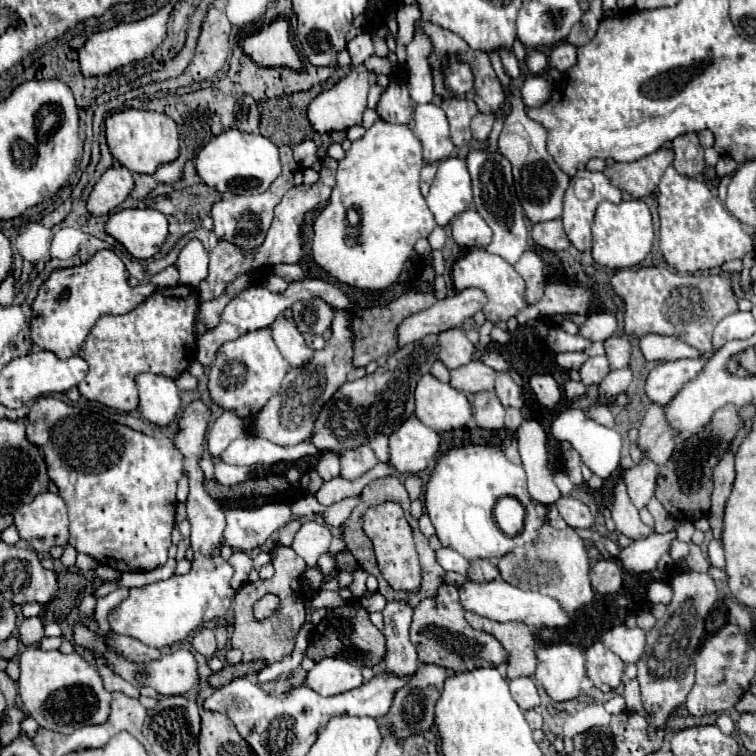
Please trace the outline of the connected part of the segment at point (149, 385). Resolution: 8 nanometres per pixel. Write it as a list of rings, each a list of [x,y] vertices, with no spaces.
[[[151,372],[137,376],[139,386],[139,410],[145,420],[157,426],[171,426],[177,422],[181,410],[179,388],[171,378],[157,376]]]

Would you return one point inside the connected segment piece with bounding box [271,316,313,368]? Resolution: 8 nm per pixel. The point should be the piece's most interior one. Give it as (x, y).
(291, 344)

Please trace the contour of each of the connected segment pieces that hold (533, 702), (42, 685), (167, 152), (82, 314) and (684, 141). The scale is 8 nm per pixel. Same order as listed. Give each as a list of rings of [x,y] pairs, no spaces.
[[[515,678],[515,680],[509,680],[509,686],[521,710],[531,710],[539,706],[539,694],[537,694],[533,678]]]
[[[27,646],[19,656],[19,666],[21,678],[17,686],[23,708],[41,728],[71,734],[77,728],[107,722],[111,694],[103,688],[95,666],[85,662],[77,652],[61,654],[59,650],[45,652],[39,646]]]
[[[127,108],[105,120],[107,144],[113,154],[125,168],[139,174],[153,174],[157,166],[173,162],[179,156],[179,132],[177,124],[159,112],[151,110],[133,110]]]
[[[99,250],[87,264],[81,264],[75,268],[65,268],[65,270],[55,270],[45,280],[45,284],[41,286],[41,290],[33,302],[35,320],[31,322],[31,340],[41,350],[49,350],[49,352],[57,354],[61,360],[67,360],[67,358],[79,354],[89,330],[95,326],[95,322],[101,316],[105,316],[105,314],[127,314],[133,308],[137,308],[145,298],[149,298],[155,290],[157,290],[155,284],[131,286],[125,264],[117,258],[117,254],[111,250]]]
[[[695,132],[691,134],[683,134],[683,136],[677,136],[673,142],[671,142],[671,148],[675,152],[675,170],[681,174],[681,176],[697,176],[703,172],[705,168],[705,162],[703,162],[703,146],[699,144],[699,138]]]

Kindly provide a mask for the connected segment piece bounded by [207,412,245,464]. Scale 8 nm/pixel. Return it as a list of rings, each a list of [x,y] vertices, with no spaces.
[[[223,412],[207,432],[207,450],[211,454],[211,462],[219,464],[221,454],[229,446],[229,442],[243,434],[245,434],[243,420],[239,420],[239,416],[235,416],[233,412]]]

